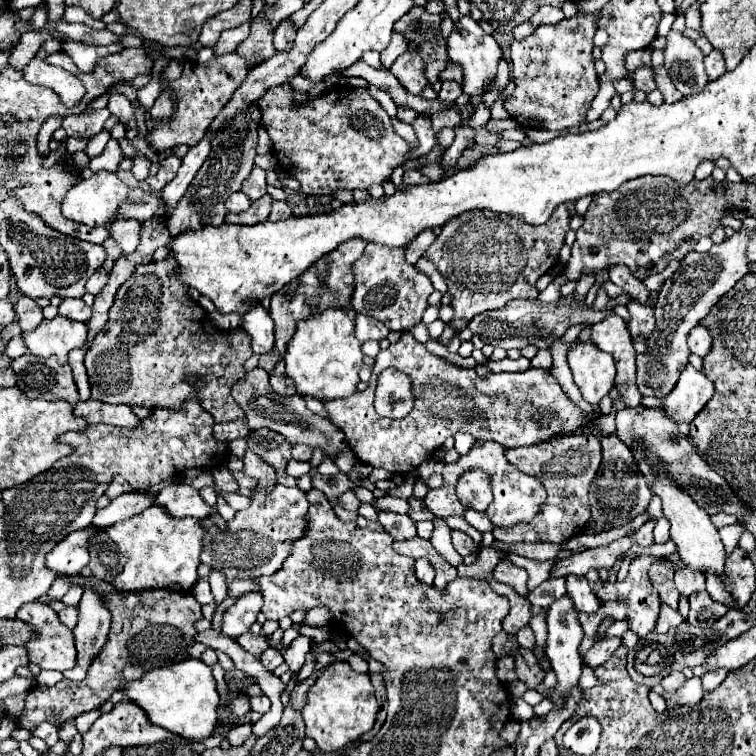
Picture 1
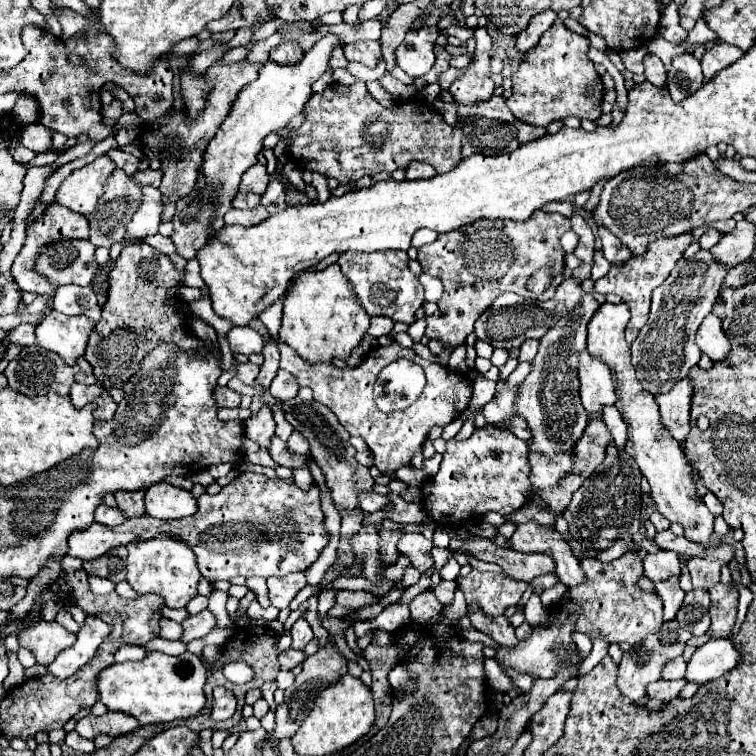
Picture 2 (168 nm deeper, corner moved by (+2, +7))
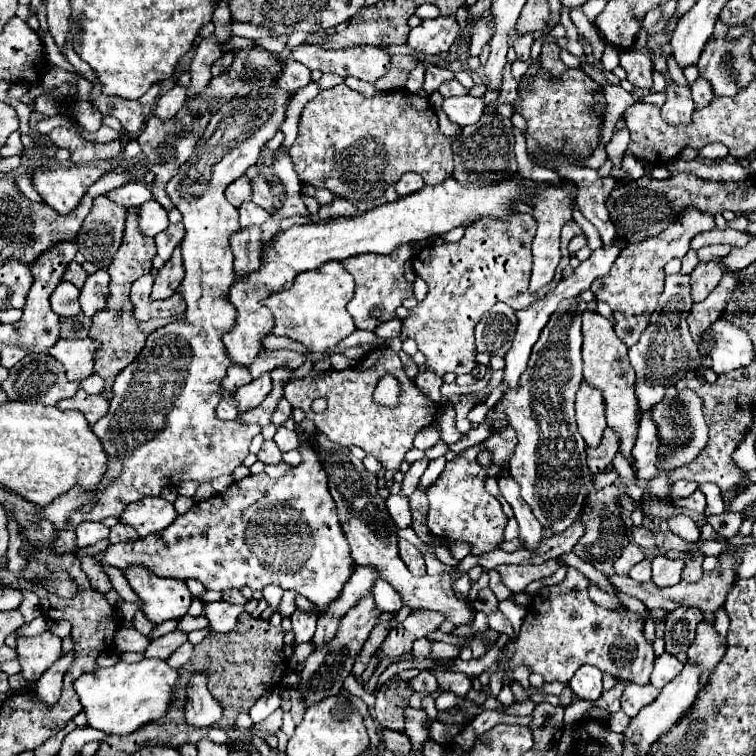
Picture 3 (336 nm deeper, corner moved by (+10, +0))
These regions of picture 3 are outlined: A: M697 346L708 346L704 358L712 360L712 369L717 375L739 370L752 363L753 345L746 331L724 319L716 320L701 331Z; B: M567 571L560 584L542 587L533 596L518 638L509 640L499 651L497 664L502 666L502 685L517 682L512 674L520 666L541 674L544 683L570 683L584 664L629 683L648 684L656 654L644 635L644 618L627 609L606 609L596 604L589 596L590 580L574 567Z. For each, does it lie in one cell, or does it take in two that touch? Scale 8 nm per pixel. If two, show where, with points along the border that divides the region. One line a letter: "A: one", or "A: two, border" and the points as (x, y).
A: one
B: one

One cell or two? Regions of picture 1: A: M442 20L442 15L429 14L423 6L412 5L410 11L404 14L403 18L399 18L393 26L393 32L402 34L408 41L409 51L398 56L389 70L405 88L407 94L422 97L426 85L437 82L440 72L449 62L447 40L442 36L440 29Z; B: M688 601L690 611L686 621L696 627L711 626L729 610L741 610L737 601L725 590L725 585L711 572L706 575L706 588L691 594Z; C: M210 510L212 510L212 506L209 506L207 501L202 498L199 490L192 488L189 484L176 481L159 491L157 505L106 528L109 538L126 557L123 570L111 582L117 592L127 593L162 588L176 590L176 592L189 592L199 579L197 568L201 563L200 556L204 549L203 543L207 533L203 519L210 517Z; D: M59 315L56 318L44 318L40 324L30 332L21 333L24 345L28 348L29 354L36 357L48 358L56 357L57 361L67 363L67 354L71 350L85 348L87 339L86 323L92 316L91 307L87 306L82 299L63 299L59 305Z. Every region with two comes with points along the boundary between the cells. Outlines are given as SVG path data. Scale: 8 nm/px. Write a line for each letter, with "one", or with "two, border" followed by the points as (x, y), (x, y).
A: two, border (409, 51), (413, 50), (422, 60), (423, 75), (429, 82)
B: two, border (706, 588), (716, 601), (723, 603), (729, 609)
C: two, border (157, 505), (161, 505), (176, 517), (192, 516), (202, 519)
D: two, border (59, 315), (61, 314), (84, 323)

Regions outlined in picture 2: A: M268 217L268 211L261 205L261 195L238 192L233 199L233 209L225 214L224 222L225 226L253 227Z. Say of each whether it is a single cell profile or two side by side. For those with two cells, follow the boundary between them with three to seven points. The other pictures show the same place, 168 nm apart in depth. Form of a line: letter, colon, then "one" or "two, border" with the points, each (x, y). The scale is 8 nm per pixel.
A: two, border (260, 205), (258, 204), (247, 209), (233, 208)

